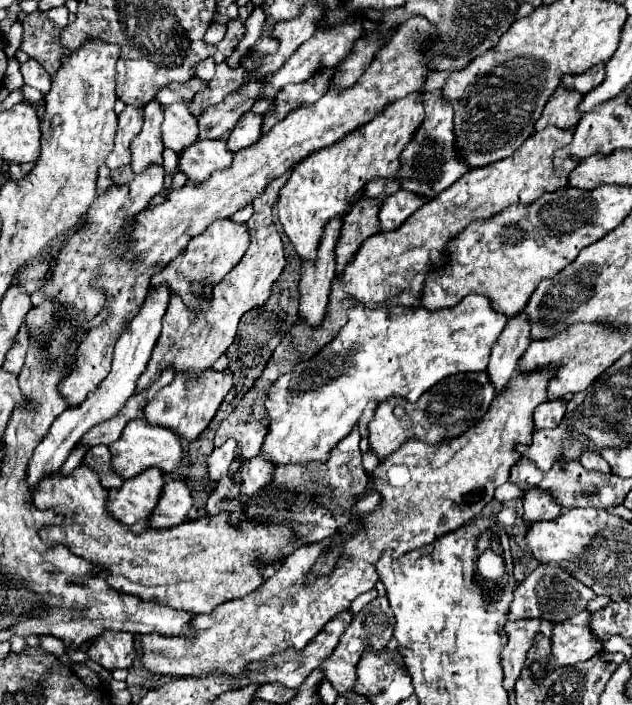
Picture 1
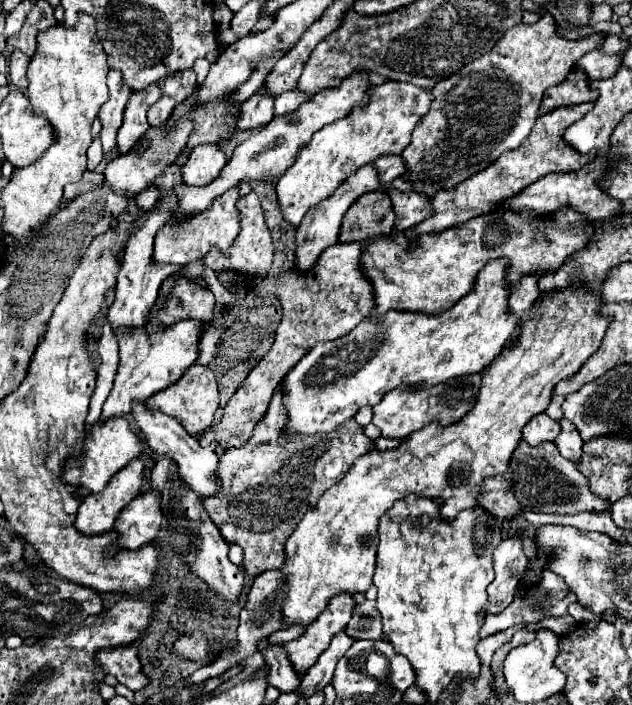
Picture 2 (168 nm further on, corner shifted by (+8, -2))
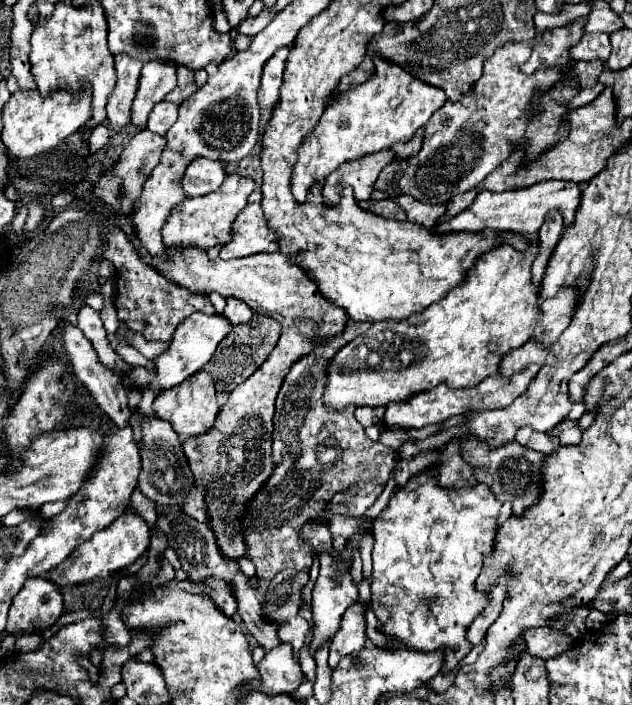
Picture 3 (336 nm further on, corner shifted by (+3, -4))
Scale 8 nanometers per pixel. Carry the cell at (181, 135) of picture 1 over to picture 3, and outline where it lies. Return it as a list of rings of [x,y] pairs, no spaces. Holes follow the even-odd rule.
[[[158,102],[152,112],[150,112],[150,118],[148,118],[148,130],[154,132],[154,134],[160,134],[164,136],[168,132],[168,128],[176,122],[176,116],[178,116],[178,106],[172,104],[172,102]]]

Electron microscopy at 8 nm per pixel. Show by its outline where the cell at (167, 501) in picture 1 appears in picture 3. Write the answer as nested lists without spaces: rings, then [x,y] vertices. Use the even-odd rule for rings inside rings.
[[[128,510],[112,526],[108,526],[108,530],[96,532],[88,542],[84,542],[84,546],[80,546],[80,550],[76,550],[76,554],[72,554],[72,558],[68,558],[60,566],[56,566],[52,570],[52,574],[48,574],[48,578],[58,586],[72,586],[72,584],[100,580],[120,568],[126,568],[132,562],[136,562],[148,550],[148,546],[150,546],[148,522],[138,512]]]

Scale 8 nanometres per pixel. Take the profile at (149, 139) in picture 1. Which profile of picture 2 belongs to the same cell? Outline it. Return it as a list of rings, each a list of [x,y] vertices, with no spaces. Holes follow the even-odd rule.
[[[151,84],[151,88],[143,88],[143,92],[131,92],[131,100],[127,102],[123,126],[117,134],[117,148],[121,154],[127,154],[137,140],[149,130],[147,124],[147,108],[161,98],[161,90],[157,84]]]

